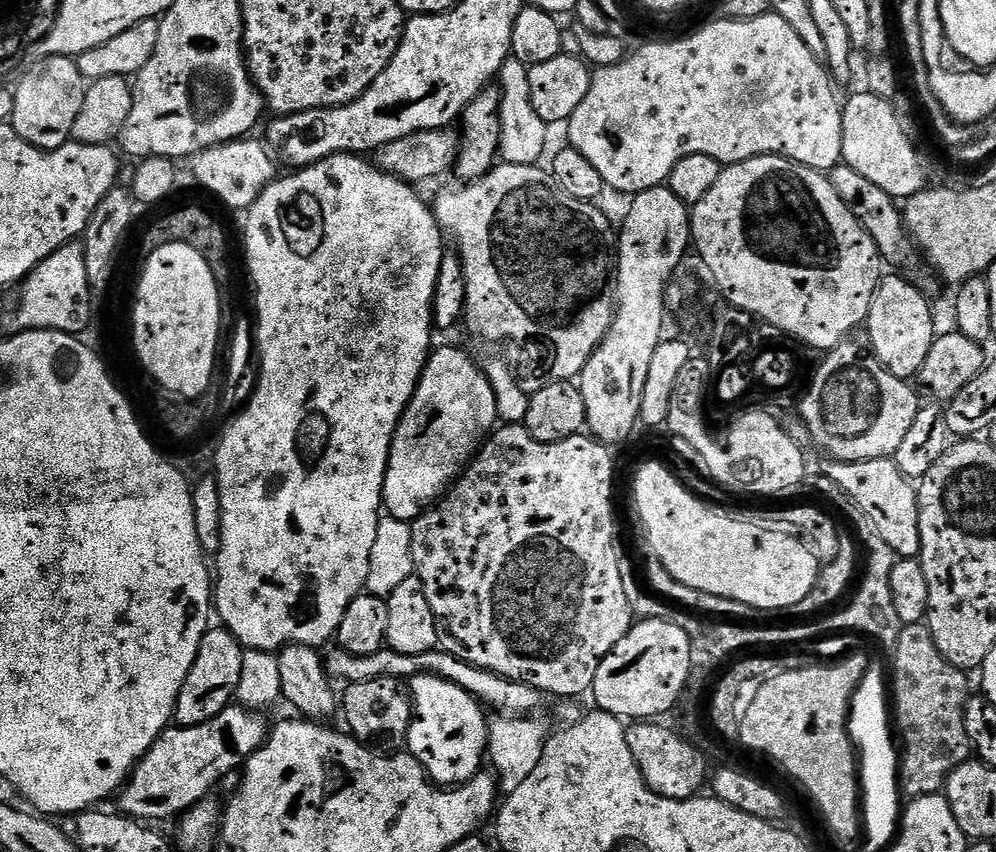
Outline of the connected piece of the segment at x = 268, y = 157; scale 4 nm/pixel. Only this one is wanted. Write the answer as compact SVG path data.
M253 138L232 140L229 144L219 144L204 152L196 153L191 161L196 180L208 192L213 192L228 208L247 210L262 194L262 190L277 179L277 161L273 153L263 143Z

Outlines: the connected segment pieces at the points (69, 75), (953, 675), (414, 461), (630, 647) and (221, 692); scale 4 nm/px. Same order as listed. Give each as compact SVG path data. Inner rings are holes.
M49 56L41 59L19 78L14 88L12 129L35 148L49 152L72 140L74 121L82 110L86 81L70 56Z
M924 622L903 625L894 651L896 657L892 664L890 660L890 668L896 673L890 676L890 696L894 701L894 724L899 739L904 739L904 752L902 748L898 760L899 791L908 798L934 796L945 791L952 771L966 763L974 752L966 711L969 673L946 662Z
M439 348L428 357L428 365L416 384L416 393L408 403L408 409L400 419L399 427L396 428L396 437L392 439L392 452L388 456L382 508L387 515L399 520L417 520L433 507L452 487L465 465L476 455L477 445L498 424L496 395L492 383L488 381L487 371L482 370L481 365L479 368L466 353L459 352L456 348Z
M644 620L633 623L632 629L626 634L626 638L622 638L622 642L618 642L618 646L614 646L614 650L610 650L610 654L606 654L606 658L602 658L602 666L598 666L598 674L594 674L594 682L590 693L591 699L596 699L595 707L602 712L609 712L612 716L618 716L628 722L644 722L649 718L660 718L663 712L671 713L675 709L679 699L684 695L684 689L688 686L688 677L693 675L692 656L694 657L694 649L690 638L686 634L686 630L682 630L679 623L673 620Z
M209 627L198 646L198 658L194 658L194 666L190 666L190 674L186 674L186 682L178 694L174 720L179 727L198 726L222 714L222 710L236 700L236 691L242 682L245 651L245 645L240 644L227 628Z

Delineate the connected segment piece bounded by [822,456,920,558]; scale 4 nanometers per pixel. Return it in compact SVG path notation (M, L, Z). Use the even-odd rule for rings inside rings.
M883 456L866 462L842 462L841 460L829 459L828 465L822 468L823 475L830 478L830 482L838 485L848 497L853 500L864 513L874 522L878 534L886 541L886 546L894 550L897 557L916 558L920 554L920 507L916 497L918 488L913 481L898 470L895 459Z

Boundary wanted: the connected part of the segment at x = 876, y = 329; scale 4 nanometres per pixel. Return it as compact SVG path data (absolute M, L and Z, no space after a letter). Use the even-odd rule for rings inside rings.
M885 275L881 279L870 302L867 328L869 340L867 343L870 345L872 355L899 380L915 377L926 362L926 356L938 336L933 320L933 305L929 297L922 295L913 286L911 279L903 280L900 276Z

